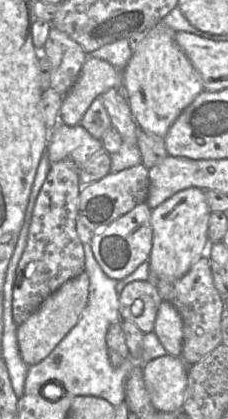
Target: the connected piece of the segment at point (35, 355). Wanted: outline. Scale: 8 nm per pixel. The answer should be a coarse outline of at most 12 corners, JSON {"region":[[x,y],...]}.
{"region":[[83,271],[17,326],[27,366],[45,359],[88,302]]}

